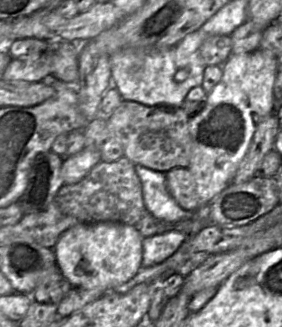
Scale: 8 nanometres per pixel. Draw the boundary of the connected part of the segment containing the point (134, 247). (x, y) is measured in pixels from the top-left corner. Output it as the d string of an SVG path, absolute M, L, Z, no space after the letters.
M123 223L76 224L62 233L54 248L57 266L72 287L109 292L132 279L141 269L143 239L137 229Z

